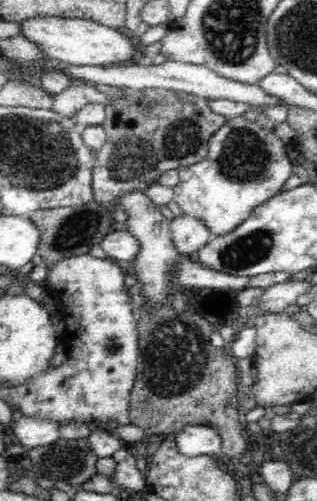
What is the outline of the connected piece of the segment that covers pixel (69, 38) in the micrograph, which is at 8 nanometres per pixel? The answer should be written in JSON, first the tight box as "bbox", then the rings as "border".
{"bbox":[20,17,138,67],"border":[[[50,17],[31,19],[30,22],[20,24],[22,32],[37,46],[43,49],[46,56],[79,67],[112,66],[112,64],[128,65],[128,62],[138,54],[136,44],[130,38],[122,36],[118,30],[96,24],[92,20],[63,19]]]}

